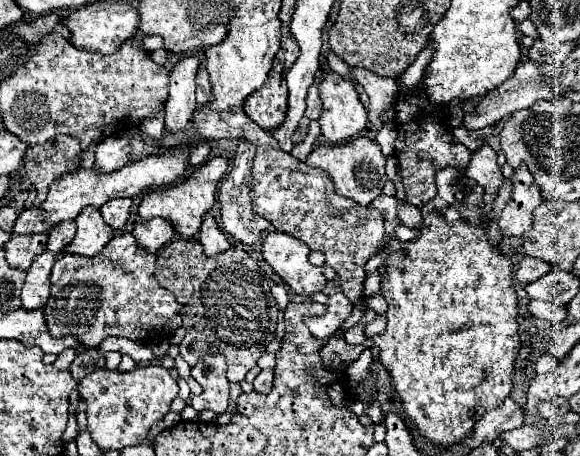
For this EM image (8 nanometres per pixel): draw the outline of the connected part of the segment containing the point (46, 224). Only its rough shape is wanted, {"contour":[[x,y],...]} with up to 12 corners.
{"contour":[[184,143],[114,173],[78,169],[24,209],[16,233],[48,233],[88,205],[172,185]]}

